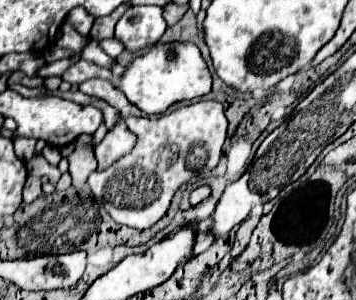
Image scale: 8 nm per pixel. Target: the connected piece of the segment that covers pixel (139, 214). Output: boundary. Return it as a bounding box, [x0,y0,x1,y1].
[89,100,227,228]

